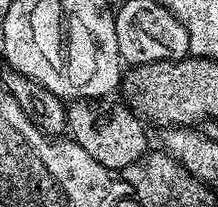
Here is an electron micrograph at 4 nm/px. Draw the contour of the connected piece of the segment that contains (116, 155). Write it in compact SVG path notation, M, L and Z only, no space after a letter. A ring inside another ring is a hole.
M107 99L74 100L67 105L67 131L94 162L98 162L109 170L127 170L134 162L138 162L149 151L148 136L144 133L145 121L141 120L127 104L117 102L108 104Z

